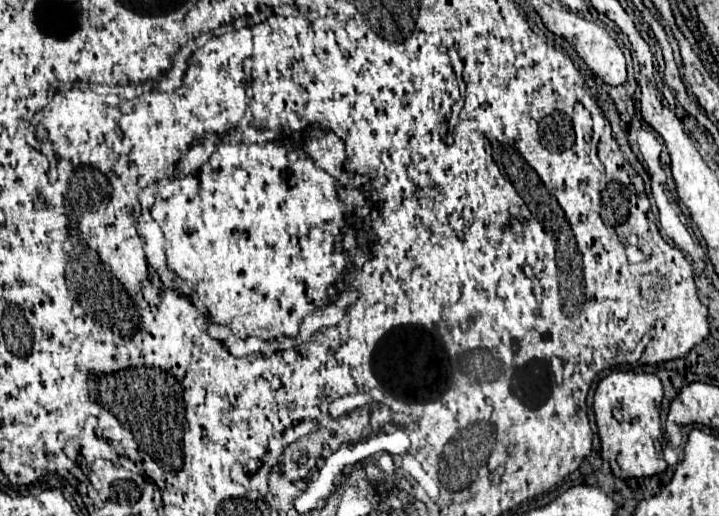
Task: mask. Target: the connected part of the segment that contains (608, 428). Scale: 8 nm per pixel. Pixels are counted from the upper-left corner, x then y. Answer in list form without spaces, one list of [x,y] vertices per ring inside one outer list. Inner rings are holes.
[[[613,371],[599,381],[593,399],[593,411],[601,439],[601,457],[611,465],[615,477],[619,479],[651,477],[667,469],[661,449],[657,447],[663,439],[663,431],[659,425],[661,399],[663,399],[663,385],[659,377],[651,373]],[[613,407],[623,411],[623,423],[615,421],[611,413]]]

